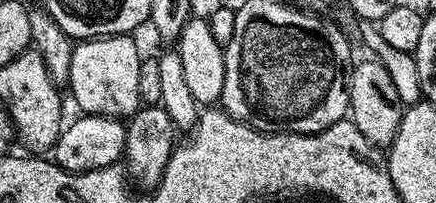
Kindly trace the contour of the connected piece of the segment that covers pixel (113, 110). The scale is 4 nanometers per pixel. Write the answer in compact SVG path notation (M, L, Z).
M95 37L77 42L72 51L72 71L68 89L74 92L74 101L83 114L92 117L116 117L129 119L142 105L140 95L140 63L143 54L138 53L135 38Z

